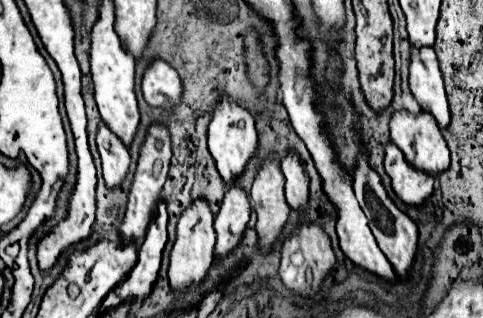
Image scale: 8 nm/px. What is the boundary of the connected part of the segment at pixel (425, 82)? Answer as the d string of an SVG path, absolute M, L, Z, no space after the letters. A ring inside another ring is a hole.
M413 48L409 62L409 88L421 108L431 112L439 128L449 126L449 104L433 48Z

